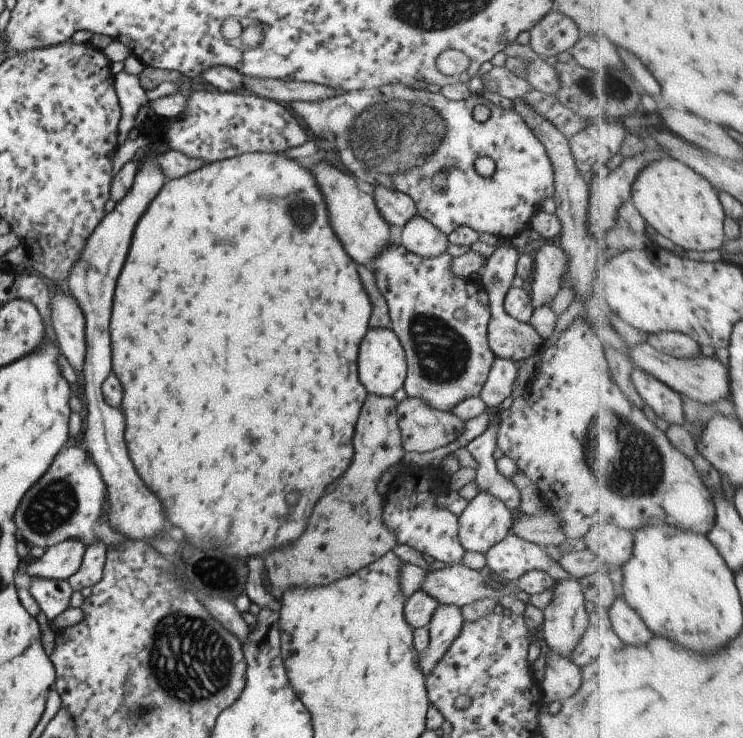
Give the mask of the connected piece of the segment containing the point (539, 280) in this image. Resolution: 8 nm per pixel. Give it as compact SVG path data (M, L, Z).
M556 241L544 242L538 249L533 251L533 270L531 270L531 283L529 304L531 310L539 306L550 306L561 288L561 278L569 270L567 268L567 256L557 245Z

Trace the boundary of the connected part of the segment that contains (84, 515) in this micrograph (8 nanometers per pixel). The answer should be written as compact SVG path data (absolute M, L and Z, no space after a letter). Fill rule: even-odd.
M69 446L59 450L47 467L45 474L23 494L19 506L15 508L13 522L27 546L49 548L51 545L67 541L81 540L89 546L91 542L103 542L104 548L119 546L125 537L109 526L107 514L101 514L105 498L105 483L81 448Z

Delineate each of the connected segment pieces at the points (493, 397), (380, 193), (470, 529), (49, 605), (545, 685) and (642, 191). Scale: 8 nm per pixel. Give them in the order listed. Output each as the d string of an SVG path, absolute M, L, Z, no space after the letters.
M493 358L479 396L487 409L498 406L502 400L510 396L513 380L517 374L517 366L518 364L511 360Z
M378 183L373 185L373 202L387 226L403 226L417 213L411 198L390 187L379 186Z
M477 492L457 517L458 539L463 550L485 554L508 533L512 514L489 492Z
M29 577L29 586L26 590L45 614L48 626L53 629L54 620L69 606L72 590L67 581Z
M547 652L545 655L545 670L541 682L541 701L545 704L553 700L567 700L579 690L579 667L570 659L563 658L559 654Z
M666 155L650 162L633 184L632 200L648 229L670 239L685 250L721 250L725 242L726 209L718 190L687 163Z

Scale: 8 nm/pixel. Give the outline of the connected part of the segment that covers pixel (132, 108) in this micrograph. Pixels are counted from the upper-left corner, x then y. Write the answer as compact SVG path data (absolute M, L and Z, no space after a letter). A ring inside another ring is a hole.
M120 71L114 75L113 87L120 108L120 119L116 134L116 145L123 144L127 134L134 128L135 116L139 108L145 104L145 91L139 85L136 75L129 75Z

